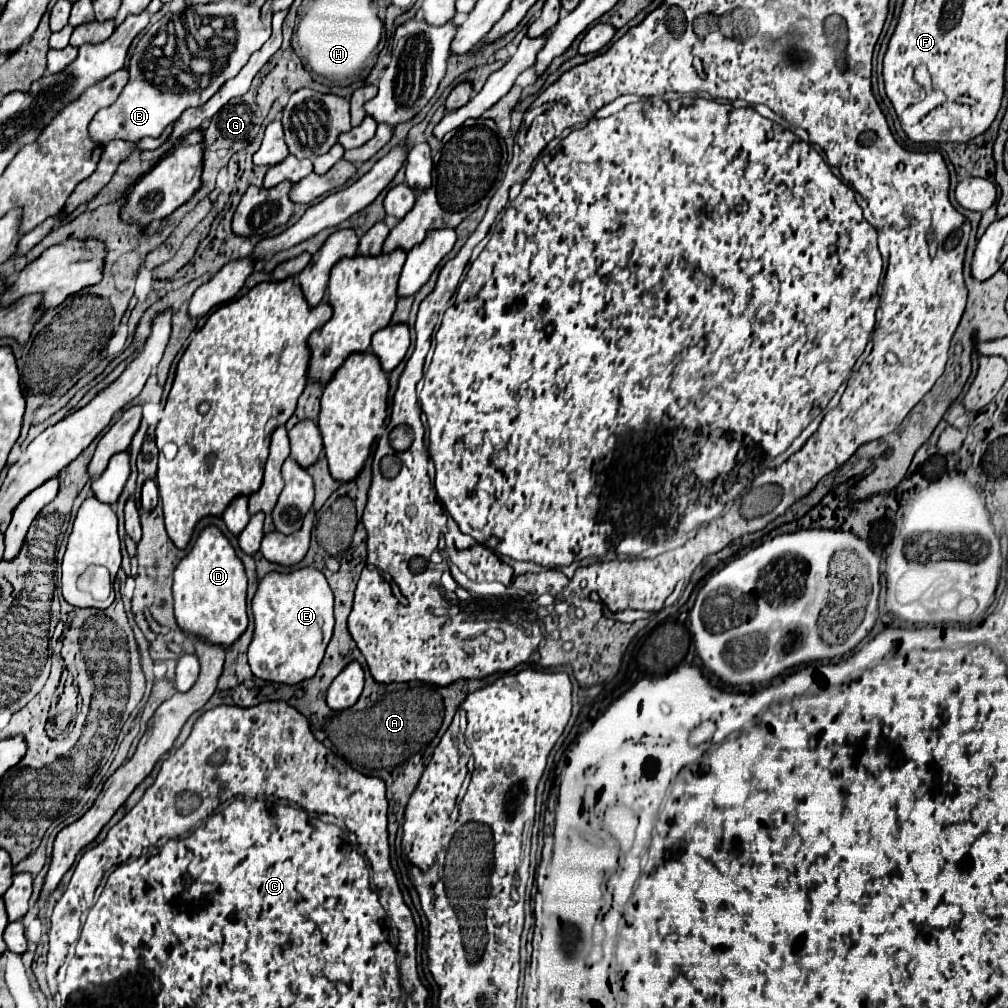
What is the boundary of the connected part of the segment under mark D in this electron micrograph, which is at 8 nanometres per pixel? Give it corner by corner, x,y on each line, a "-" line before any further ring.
208,525
174,571
172,591
178,625
184,631
204,637
210,643
234,643
248,625
246,583
246,569
234,547
216,525

